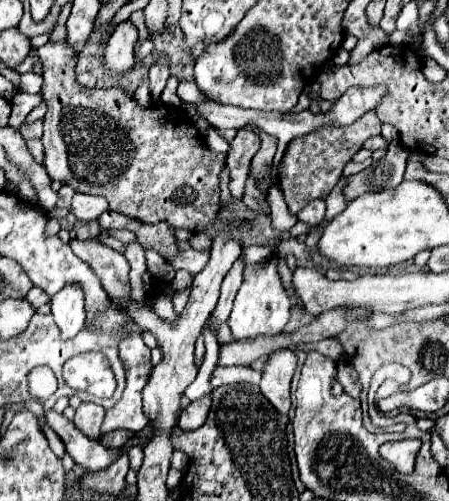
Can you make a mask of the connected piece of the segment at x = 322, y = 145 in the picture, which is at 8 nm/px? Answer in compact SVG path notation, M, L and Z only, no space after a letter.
M375 112L365 114L365 118L359 118L353 126L327 126L321 130L315 130L313 134L307 134L305 138L295 138L281 160L279 166L279 186L285 194L287 206L291 214L297 214L307 202L311 200L325 200L331 188L339 182L343 174L343 166L353 158L353 154L361 148L361 144L371 138L381 134L381 122Z

